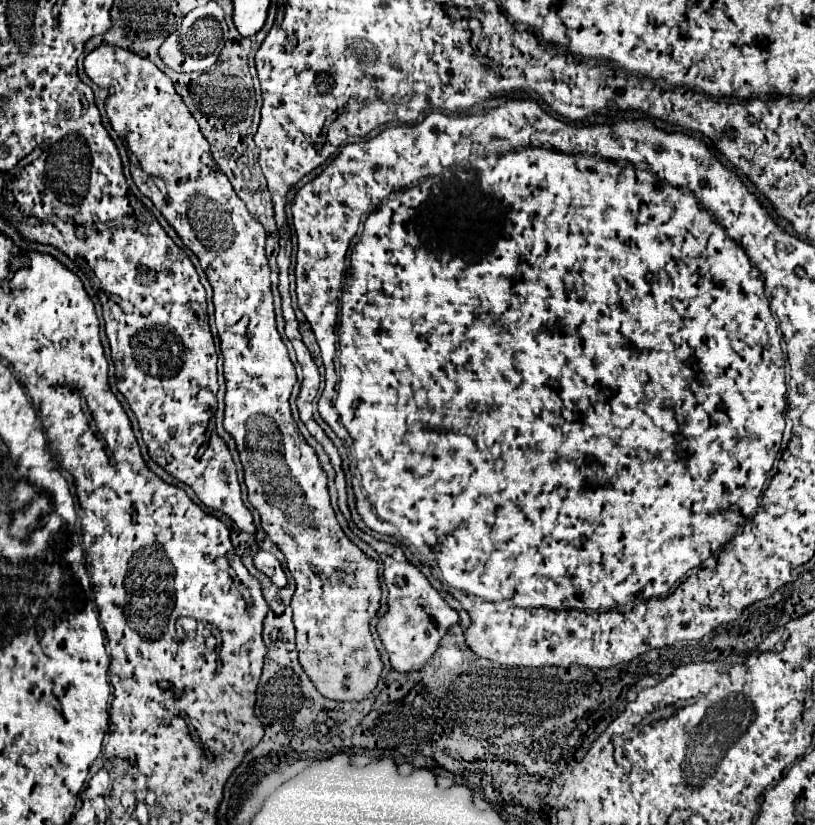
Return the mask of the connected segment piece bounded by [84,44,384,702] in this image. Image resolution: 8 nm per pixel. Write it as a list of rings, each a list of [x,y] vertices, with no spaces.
[[[98,46],[94,48],[86,60],[84,60],[84,70],[88,74],[88,78],[98,84],[100,88],[106,88],[110,90],[112,94],[116,94],[116,102],[106,102],[106,114],[108,114],[108,120],[114,128],[114,132],[126,140],[128,144],[128,150],[132,152],[130,156],[130,172],[132,172],[132,178],[136,182],[136,186],[140,188],[142,194],[146,194],[154,206],[162,212],[162,216],[168,220],[170,226],[174,226],[174,230],[178,232],[180,240],[184,242],[186,248],[190,248],[198,260],[202,262],[202,270],[206,272],[208,276],[208,282],[214,290],[214,306],[216,306],[216,328],[218,328],[218,336],[220,336],[220,348],[222,348],[222,354],[224,354],[224,378],[226,378],[226,414],[224,414],[224,428],[226,432],[230,432],[236,440],[236,446],[238,446],[238,452],[240,452],[240,462],[244,466],[244,480],[246,480],[246,486],[248,486],[248,502],[258,510],[260,518],[262,518],[262,528],[266,530],[266,534],[270,536],[270,540],[282,550],[282,554],[286,556],[286,562],[288,562],[288,568],[296,580],[296,594],[292,598],[292,610],[294,610],[294,626],[296,626],[296,648],[298,648],[298,654],[300,654],[300,664],[302,668],[306,670],[306,674],[310,676],[310,680],[314,682],[314,686],[318,688],[318,692],[330,700],[336,700],[336,702],[354,702],[354,700],[366,700],[372,690],[376,688],[378,680],[380,680],[380,674],[382,674],[382,656],[372,640],[372,632],[370,632],[370,620],[376,616],[378,608],[380,608],[380,596],[382,596],[382,590],[380,590],[380,582],[378,582],[378,562],[370,556],[366,556],[340,528],[338,520],[336,520],[336,514],[332,510],[332,504],[330,504],[330,492],[328,492],[328,474],[324,472],[324,468],[320,466],[320,460],[316,456],[316,450],[312,446],[306,444],[304,436],[300,434],[294,418],[292,418],[292,412],[290,412],[290,392],[292,392],[292,386],[296,384],[296,372],[294,372],[294,366],[288,358],[288,350],[284,346],[284,341],[280,338],[278,330],[276,330],[276,316],[274,316],[274,306],[272,306],[272,292],[270,292],[270,268],[268,268],[268,260],[266,260],[266,254],[264,254],[264,242],[266,242],[266,230],[264,226],[254,220],[246,208],[246,204],[238,198],[238,194],[234,192],[230,180],[226,178],[224,172],[220,172],[218,166],[214,166],[213,160],[208,159],[212,157],[210,153],[210,144],[208,140],[202,136],[200,132],[200,126],[198,122],[194,120],[194,116],[190,114],[190,110],[186,108],[186,104],[182,102],[180,94],[176,94],[174,90],[174,84],[172,80],[156,68],[154,62],[146,60],[146,58],[140,58],[140,56],[134,56],[132,52],[126,52],[122,48],[114,48],[114,46]]]

